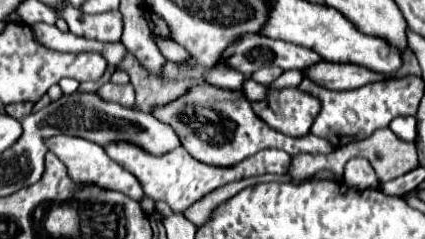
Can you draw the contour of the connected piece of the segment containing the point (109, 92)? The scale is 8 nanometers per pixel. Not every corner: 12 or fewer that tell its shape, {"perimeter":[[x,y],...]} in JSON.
{"perimeter":[[105,83],[96,91],[105,101],[137,109],[131,85]]}

